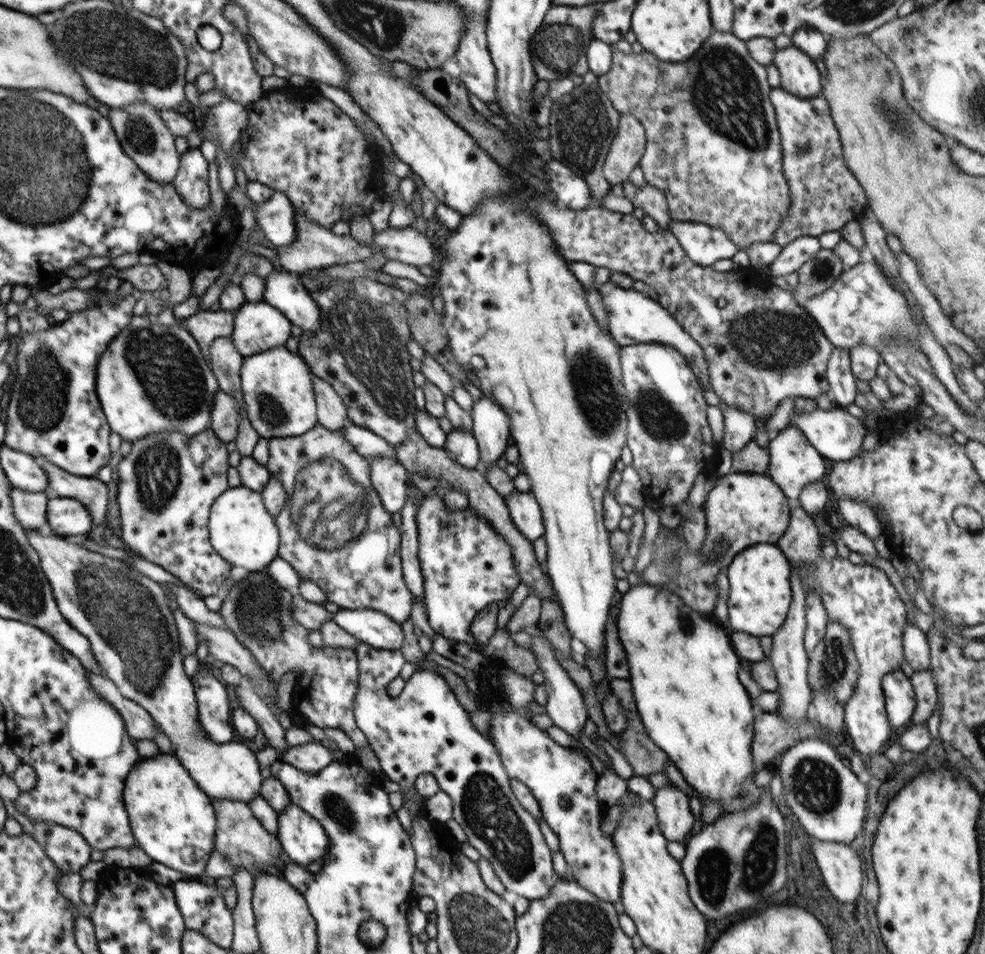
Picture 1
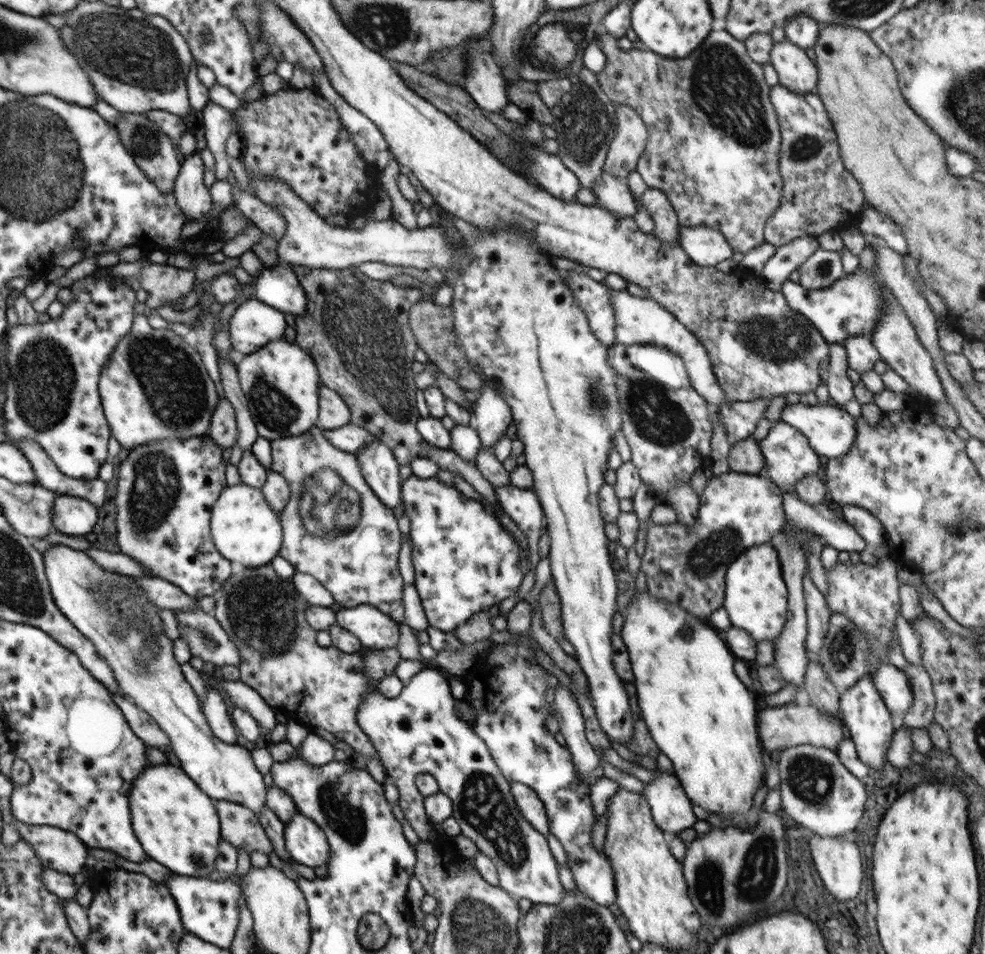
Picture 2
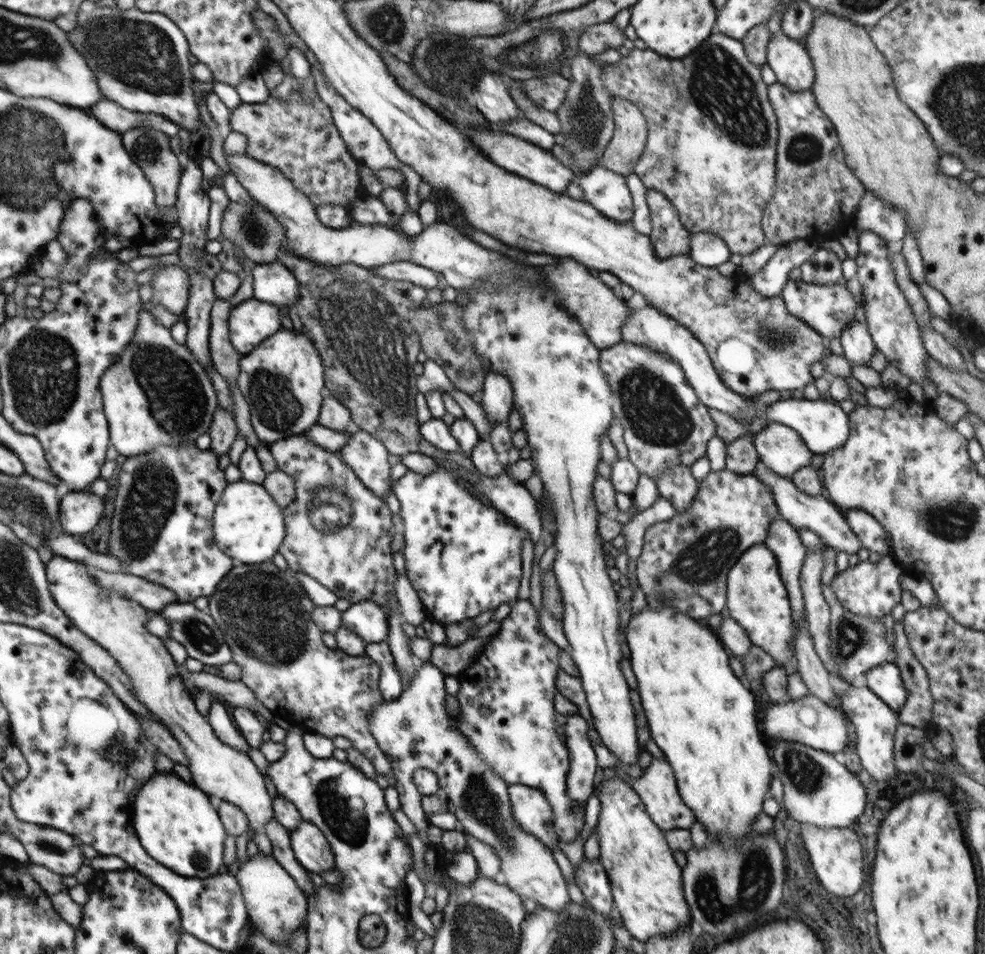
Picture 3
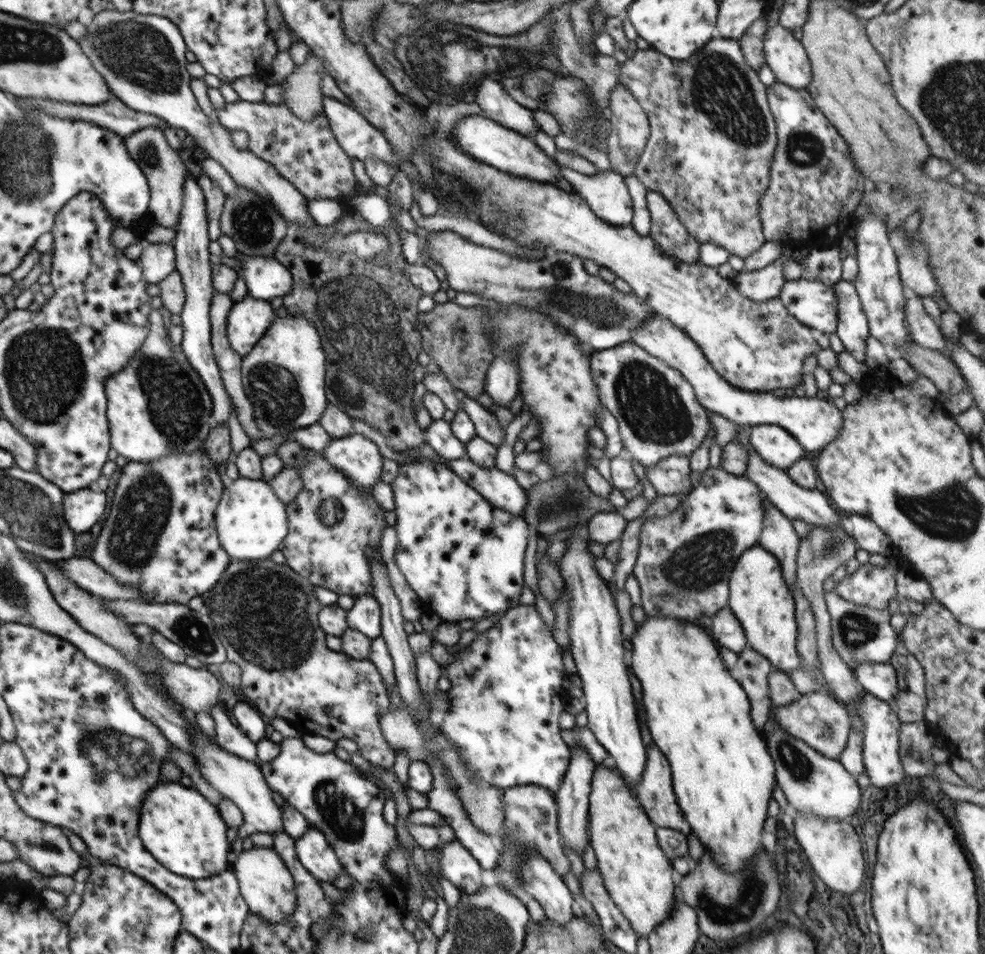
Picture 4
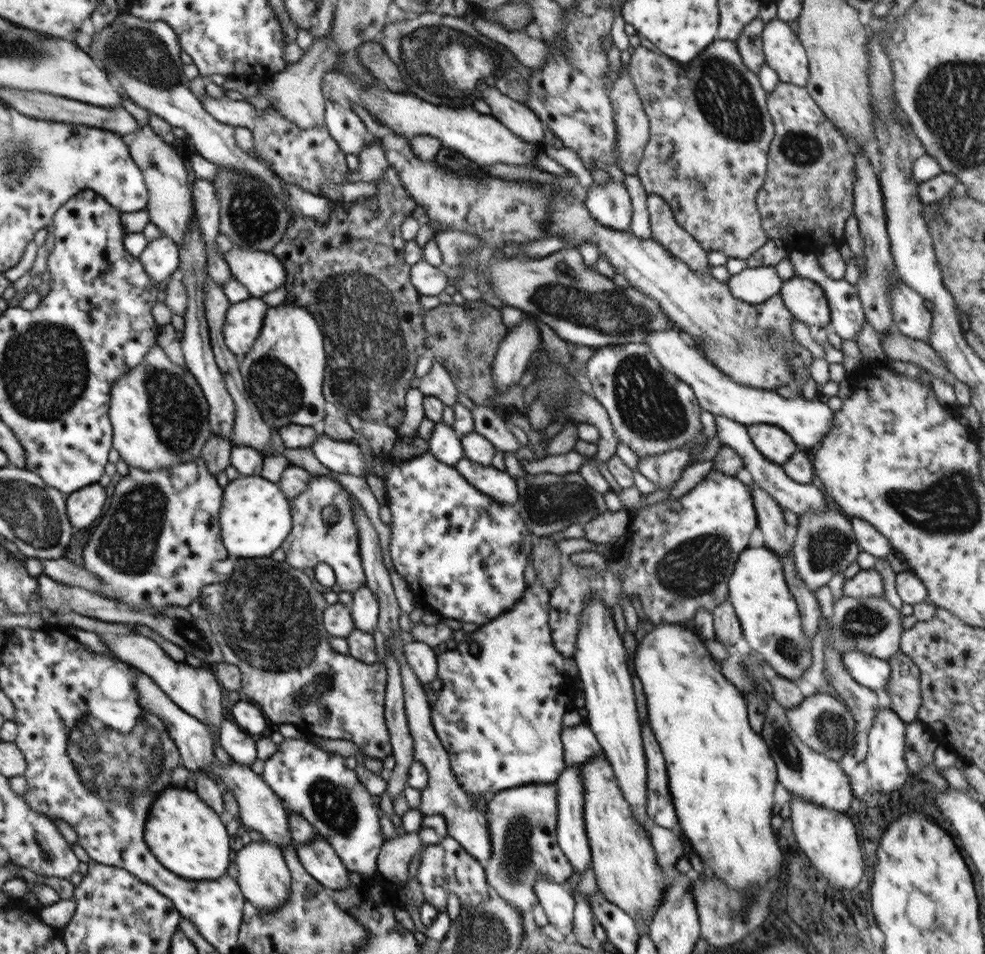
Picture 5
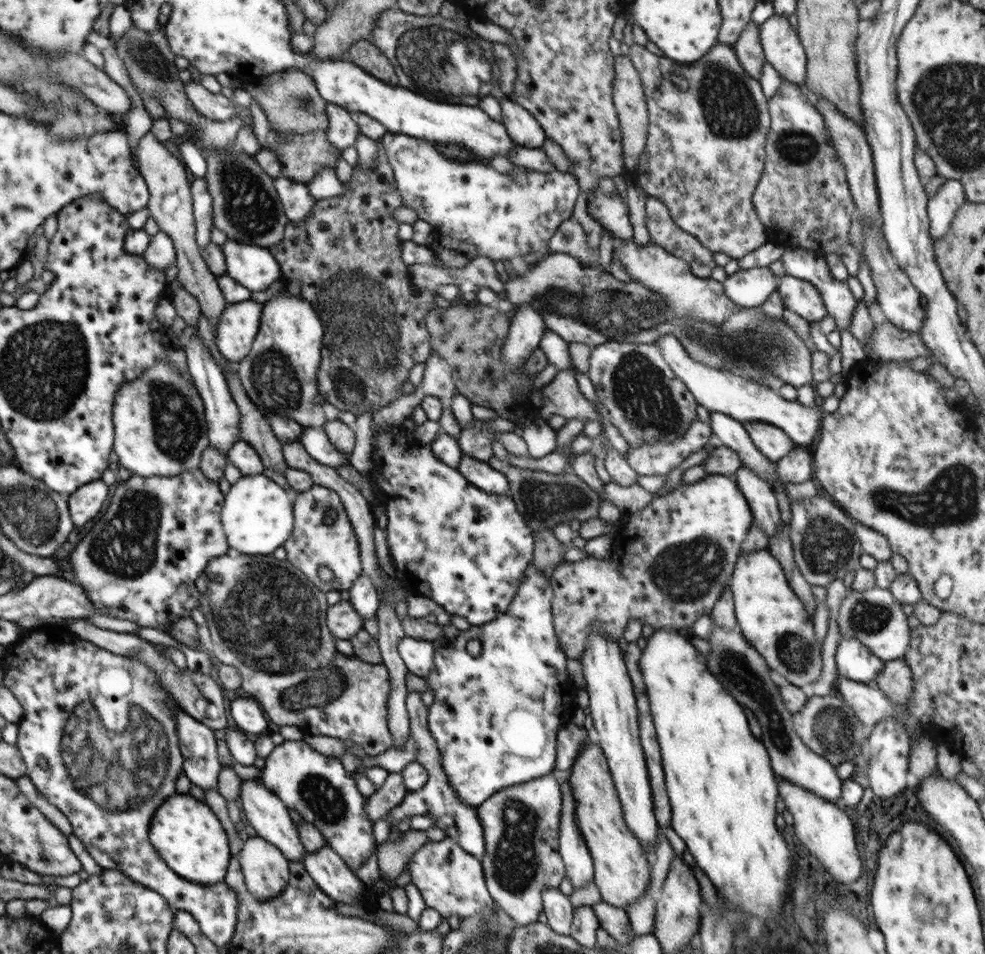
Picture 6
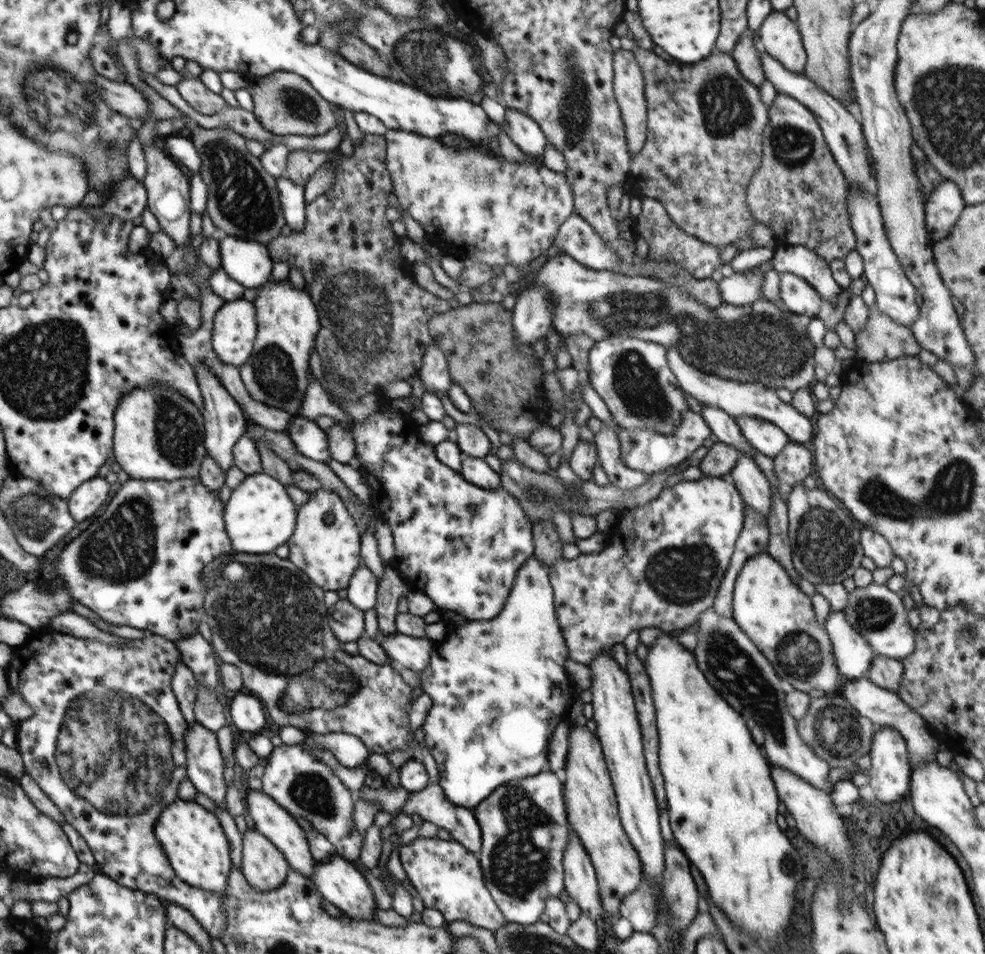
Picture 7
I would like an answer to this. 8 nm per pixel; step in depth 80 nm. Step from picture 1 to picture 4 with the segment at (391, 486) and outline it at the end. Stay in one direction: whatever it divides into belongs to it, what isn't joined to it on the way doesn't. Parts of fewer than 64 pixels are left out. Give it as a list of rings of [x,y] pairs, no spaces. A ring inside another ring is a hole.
[[[349,434],[333,441],[321,452],[328,463],[358,484],[373,488],[383,476],[383,456],[370,438]]]

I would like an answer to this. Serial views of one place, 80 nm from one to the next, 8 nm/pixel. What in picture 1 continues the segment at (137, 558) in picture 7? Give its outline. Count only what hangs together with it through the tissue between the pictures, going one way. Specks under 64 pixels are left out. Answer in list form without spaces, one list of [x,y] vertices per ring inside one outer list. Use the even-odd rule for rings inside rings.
[[[208,427],[196,436],[188,436],[176,429],[147,434],[133,442],[128,455],[122,457],[118,469],[118,504],[122,514],[121,540],[132,555],[142,556],[185,586],[198,591],[200,598],[216,595],[218,589],[228,585],[231,565],[214,551],[209,540],[209,514],[212,503],[229,489],[227,481],[228,450],[226,443]]]

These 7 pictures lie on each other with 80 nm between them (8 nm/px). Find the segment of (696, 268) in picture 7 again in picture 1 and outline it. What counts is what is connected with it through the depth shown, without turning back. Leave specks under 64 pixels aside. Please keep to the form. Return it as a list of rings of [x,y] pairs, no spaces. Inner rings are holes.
[[[628,180],[622,184],[622,195],[634,208],[644,209],[646,214],[661,226],[661,230],[669,230],[669,220],[672,218],[662,191],[648,184],[644,188],[636,188],[634,183]]]

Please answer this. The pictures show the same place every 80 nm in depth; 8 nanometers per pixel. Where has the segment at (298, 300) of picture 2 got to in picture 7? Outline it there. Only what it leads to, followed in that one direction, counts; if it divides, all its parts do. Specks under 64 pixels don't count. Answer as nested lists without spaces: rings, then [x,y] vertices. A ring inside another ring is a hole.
[[[227,236],[219,240],[219,249],[221,269],[245,288],[258,290],[273,280],[274,264],[266,245]]]

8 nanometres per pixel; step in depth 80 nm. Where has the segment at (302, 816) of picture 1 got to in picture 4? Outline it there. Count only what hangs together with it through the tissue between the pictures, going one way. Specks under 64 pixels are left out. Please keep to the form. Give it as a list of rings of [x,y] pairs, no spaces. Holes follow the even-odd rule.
[[[314,826],[295,840],[295,851],[300,864],[318,881],[332,883],[343,870],[331,844]]]

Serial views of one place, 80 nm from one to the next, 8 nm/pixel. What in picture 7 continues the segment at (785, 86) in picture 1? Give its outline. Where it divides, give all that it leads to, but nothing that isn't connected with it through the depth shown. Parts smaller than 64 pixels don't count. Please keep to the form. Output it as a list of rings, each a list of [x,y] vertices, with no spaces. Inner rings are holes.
[[[773,10],[756,30],[764,52],[780,61],[786,70],[801,74],[807,64],[807,55],[797,23],[784,12]]]

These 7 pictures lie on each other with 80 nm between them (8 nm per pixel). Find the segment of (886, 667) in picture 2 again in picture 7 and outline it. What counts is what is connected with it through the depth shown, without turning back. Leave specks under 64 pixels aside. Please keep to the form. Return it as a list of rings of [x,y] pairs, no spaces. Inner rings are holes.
[[[844,610],[831,611],[825,628],[832,641],[835,664],[845,681],[860,680],[876,657],[870,643],[846,621]]]

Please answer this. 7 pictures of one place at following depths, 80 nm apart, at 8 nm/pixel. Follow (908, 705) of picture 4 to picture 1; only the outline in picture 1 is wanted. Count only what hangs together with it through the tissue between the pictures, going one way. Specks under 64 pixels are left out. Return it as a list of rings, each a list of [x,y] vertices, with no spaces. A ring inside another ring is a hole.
[[[929,670],[915,671],[910,680],[917,700],[915,711],[909,722],[911,726],[914,726],[926,723],[930,718],[938,702],[938,692],[933,674]]]

